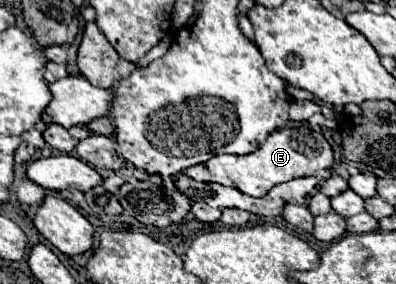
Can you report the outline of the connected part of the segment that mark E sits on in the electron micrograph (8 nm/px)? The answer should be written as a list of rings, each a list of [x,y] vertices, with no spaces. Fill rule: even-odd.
[[[298,125],[298,127],[284,127],[270,133],[254,153],[216,155],[206,163],[188,167],[184,173],[196,181],[206,181],[206,183],[214,181],[220,185],[234,187],[252,197],[264,197],[278,183],[284,183],[296,177],[308,177],[320,169],[330,169],[332,161],[334,161],[332,149],[324,139],[324,135],[318,131],[312,131],[306,125]]]

